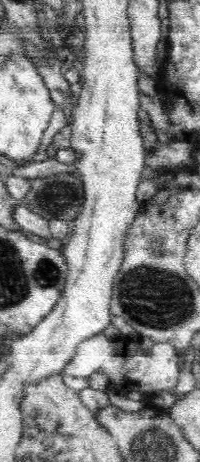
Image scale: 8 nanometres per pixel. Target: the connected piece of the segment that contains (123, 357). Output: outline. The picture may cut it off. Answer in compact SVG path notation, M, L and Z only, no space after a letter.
M98 333L78 345L75 356L62 373L76 378L88 378L94 373L105 373L112 384L117 383L126 386L128 390L140 391L147 401L154 393L164 393L164 391L176 389L176 385L180 385L180 370L183 368L184 361L180 361L180 353L176 351L175 346L170 341L153 341L152 347L145 352L140 348L141 342L141 337L135 334L123 335L121 333L119 337L106 337L103 333Z

